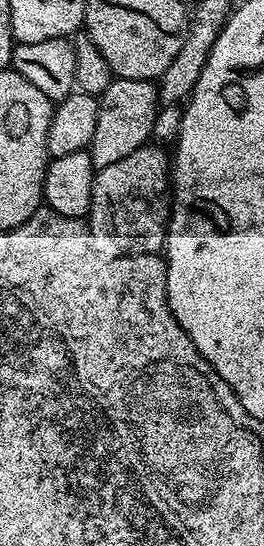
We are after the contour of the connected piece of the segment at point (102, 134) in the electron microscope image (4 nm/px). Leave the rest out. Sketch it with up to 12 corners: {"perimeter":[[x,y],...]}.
{"perimeter":[[115,78],[89,147],[97,168],[148,145],[154,81]]}

